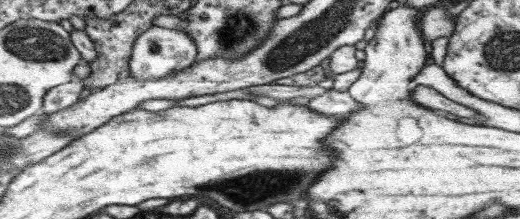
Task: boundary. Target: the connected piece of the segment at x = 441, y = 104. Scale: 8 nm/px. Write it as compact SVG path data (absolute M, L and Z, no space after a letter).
M418 85L410 95L412 95L412 99L418 105L429 108L430 110L436 110L443 114L449 112L456 116L459 115L459 117L475 117L475 119L479 119L479 121L485 123L485 116L479 114L477 110L451 101L447 97L444 97L442 93L437 92L437 90L429 86Z

